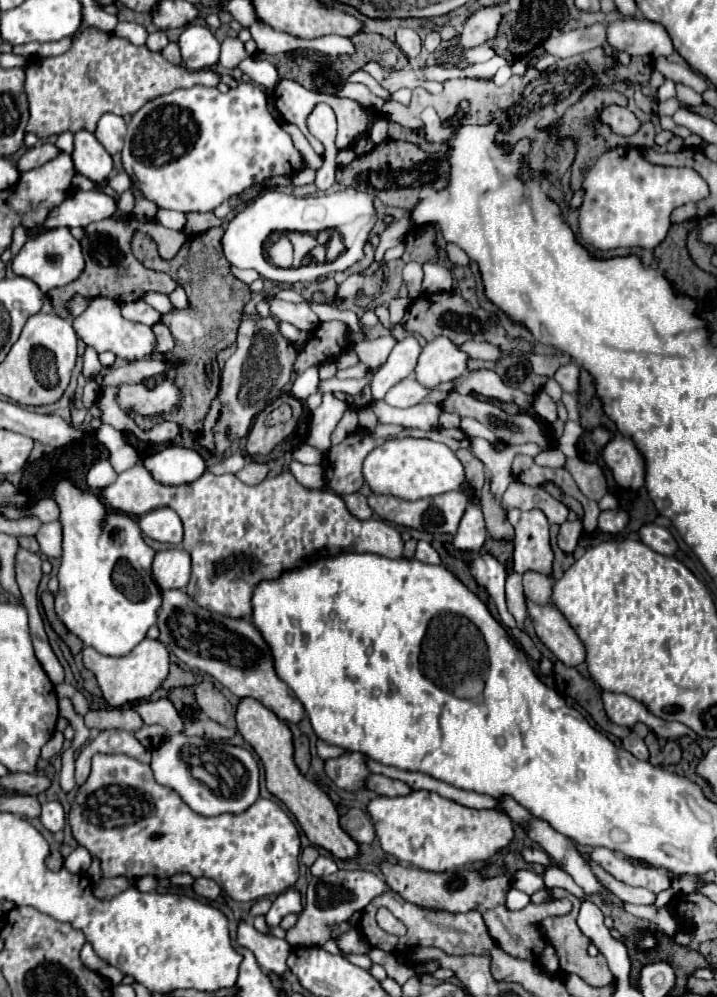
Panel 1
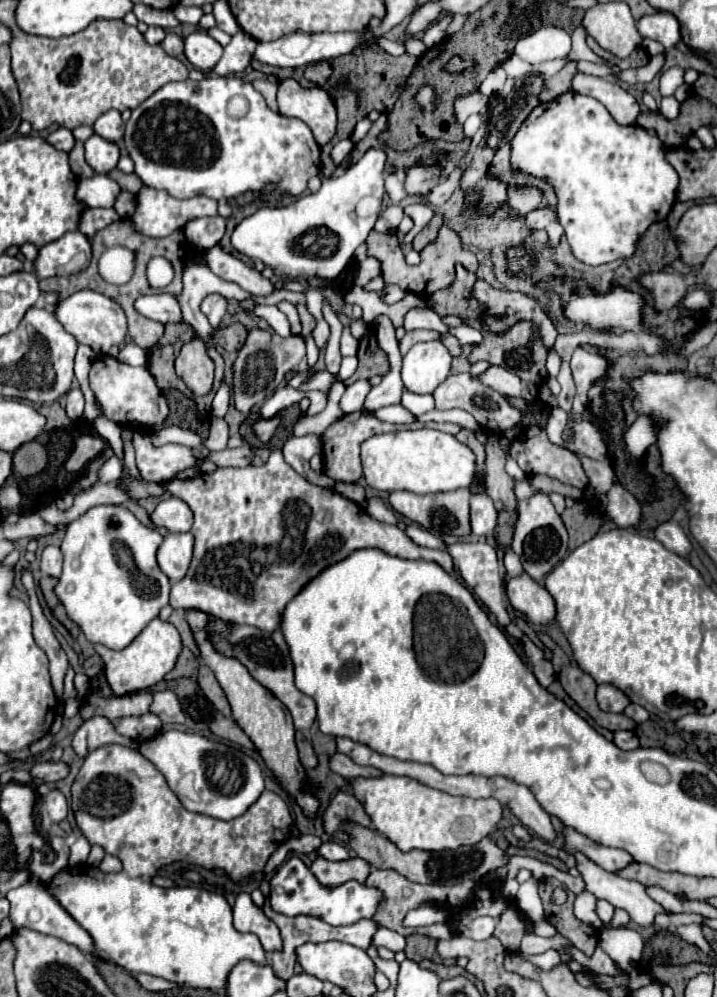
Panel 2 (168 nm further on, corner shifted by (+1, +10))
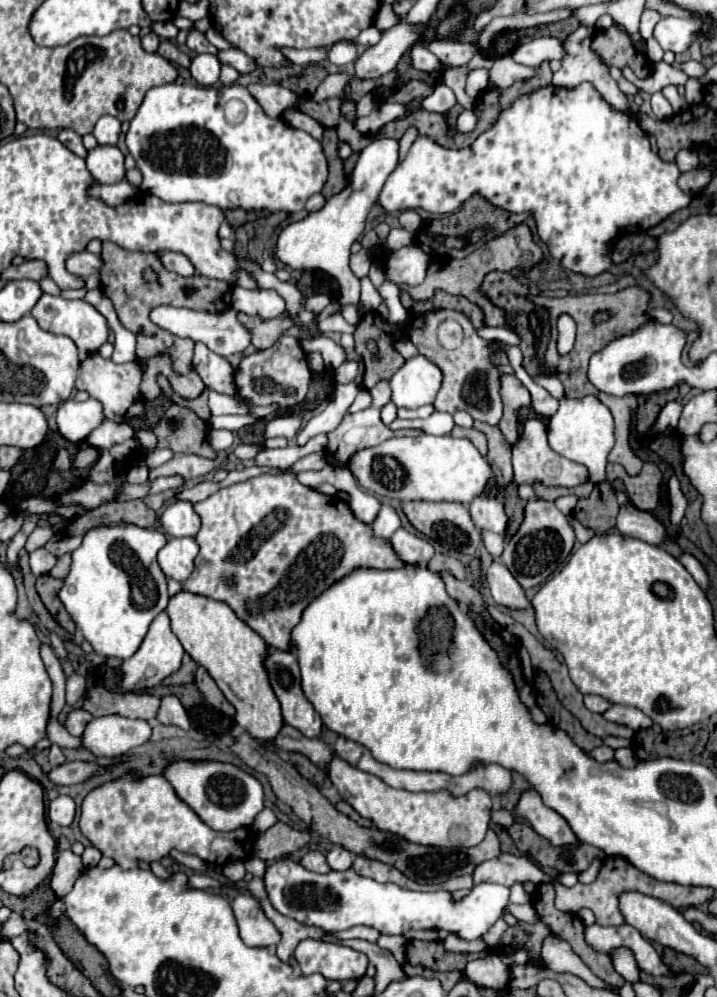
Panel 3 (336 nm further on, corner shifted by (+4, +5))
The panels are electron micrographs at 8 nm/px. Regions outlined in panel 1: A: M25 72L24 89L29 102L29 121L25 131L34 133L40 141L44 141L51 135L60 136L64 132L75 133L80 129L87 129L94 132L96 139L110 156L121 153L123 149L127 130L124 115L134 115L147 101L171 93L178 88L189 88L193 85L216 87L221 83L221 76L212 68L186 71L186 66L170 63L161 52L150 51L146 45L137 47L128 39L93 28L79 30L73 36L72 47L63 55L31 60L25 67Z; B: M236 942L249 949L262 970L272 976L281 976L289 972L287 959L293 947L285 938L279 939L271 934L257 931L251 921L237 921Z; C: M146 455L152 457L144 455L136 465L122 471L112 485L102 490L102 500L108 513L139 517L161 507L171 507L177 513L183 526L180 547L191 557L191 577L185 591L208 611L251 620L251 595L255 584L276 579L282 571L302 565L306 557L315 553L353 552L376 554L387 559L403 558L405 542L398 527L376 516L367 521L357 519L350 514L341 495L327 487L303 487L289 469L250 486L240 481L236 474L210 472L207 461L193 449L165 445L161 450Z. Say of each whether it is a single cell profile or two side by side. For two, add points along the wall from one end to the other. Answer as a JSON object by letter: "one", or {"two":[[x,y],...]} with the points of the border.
{"A":{"two":[[122,116],[114,112],[106,112],[97,121],[94,131]]},"B":"one","C":{"two":[[142,457],[143,466],[163,484],[175,485],[190,482],[207,469]]}}

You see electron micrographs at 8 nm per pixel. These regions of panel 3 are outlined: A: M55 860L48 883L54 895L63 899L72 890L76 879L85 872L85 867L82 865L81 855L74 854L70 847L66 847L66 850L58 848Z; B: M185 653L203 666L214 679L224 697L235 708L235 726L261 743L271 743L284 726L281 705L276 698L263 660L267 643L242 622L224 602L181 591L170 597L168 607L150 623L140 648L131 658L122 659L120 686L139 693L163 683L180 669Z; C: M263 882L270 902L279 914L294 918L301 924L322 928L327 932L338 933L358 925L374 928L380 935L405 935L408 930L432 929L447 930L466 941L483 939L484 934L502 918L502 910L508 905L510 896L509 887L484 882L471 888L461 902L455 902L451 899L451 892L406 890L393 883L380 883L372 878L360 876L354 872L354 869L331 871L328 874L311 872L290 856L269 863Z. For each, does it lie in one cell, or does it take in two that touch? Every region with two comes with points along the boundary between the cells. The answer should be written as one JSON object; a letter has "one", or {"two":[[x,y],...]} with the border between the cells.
{"A":"one","B":{"two":[[165,610],[170,620],[171,629],[185,652]]},"C":"one"}

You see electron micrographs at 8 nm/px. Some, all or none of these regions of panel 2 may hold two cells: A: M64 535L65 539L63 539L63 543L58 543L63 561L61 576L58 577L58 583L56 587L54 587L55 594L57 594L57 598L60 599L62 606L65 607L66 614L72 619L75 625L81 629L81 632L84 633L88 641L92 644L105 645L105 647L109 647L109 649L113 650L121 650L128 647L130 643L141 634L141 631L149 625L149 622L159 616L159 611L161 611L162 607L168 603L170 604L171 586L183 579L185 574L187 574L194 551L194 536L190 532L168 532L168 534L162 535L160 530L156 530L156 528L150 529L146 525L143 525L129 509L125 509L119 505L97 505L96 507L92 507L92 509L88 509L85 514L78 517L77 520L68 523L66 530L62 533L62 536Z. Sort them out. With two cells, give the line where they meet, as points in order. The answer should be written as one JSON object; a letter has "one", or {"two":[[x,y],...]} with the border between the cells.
{"A":{"two":[[164,535],[157,548],[155,558],[158,567],[171,584]]}}

